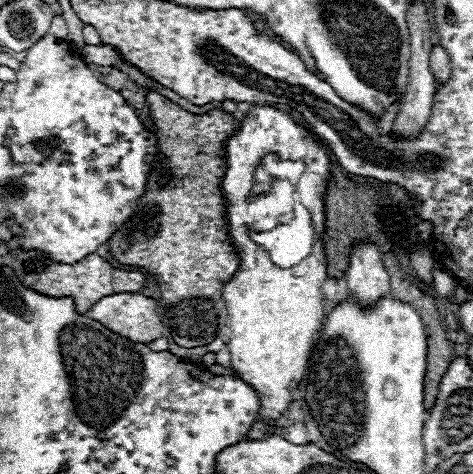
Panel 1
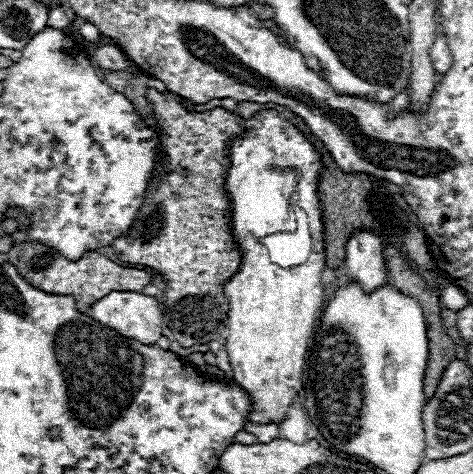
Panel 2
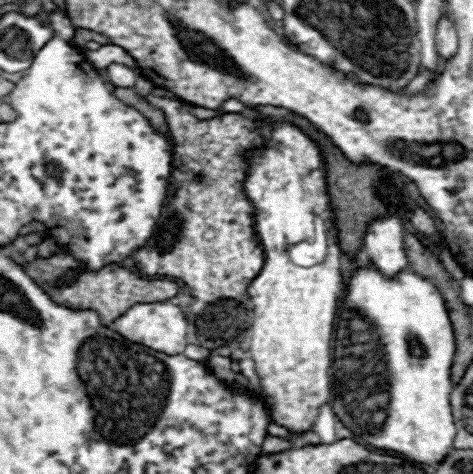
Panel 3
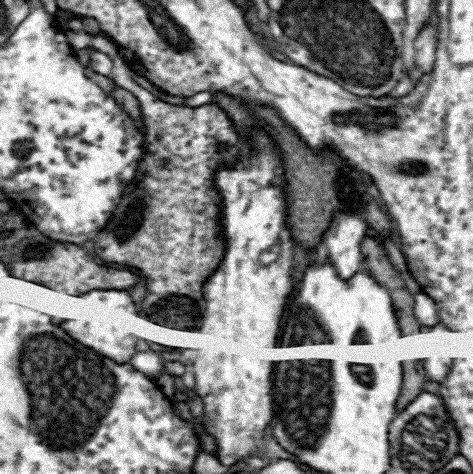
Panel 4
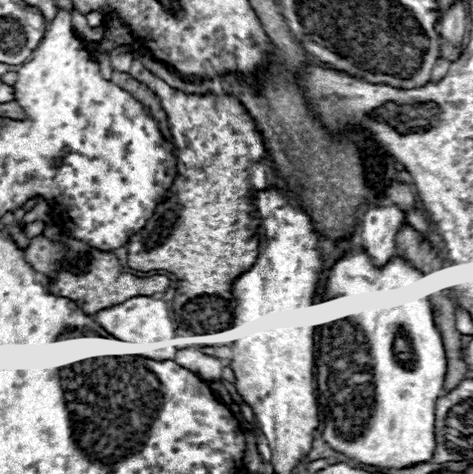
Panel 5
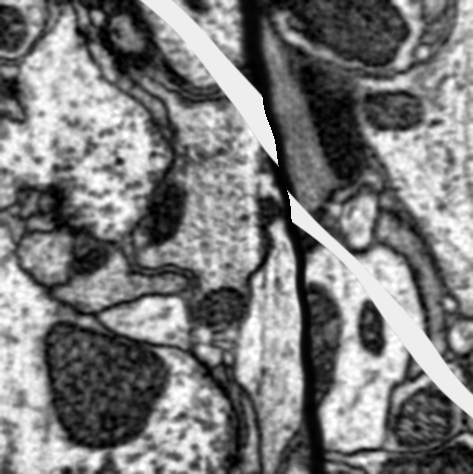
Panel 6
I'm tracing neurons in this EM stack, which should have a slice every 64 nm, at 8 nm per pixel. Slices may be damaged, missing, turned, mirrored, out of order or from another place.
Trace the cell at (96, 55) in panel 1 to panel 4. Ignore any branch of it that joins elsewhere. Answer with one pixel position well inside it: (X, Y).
(99, 62)

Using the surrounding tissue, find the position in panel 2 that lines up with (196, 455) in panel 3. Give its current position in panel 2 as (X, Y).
(164, 445)

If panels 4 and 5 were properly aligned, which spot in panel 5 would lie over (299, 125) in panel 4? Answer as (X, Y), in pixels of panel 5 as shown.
(326, 129)

